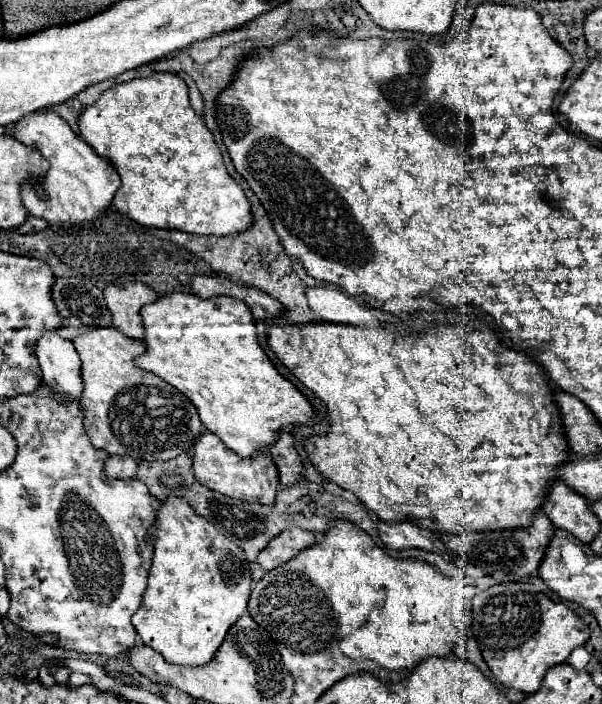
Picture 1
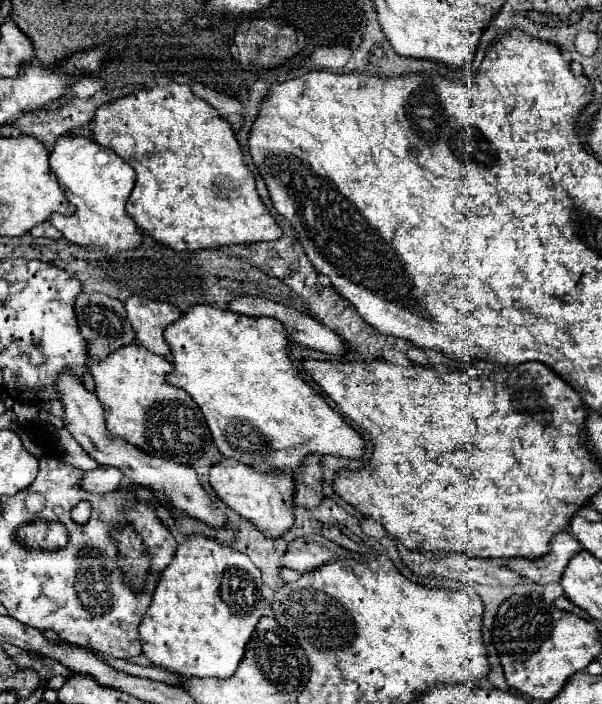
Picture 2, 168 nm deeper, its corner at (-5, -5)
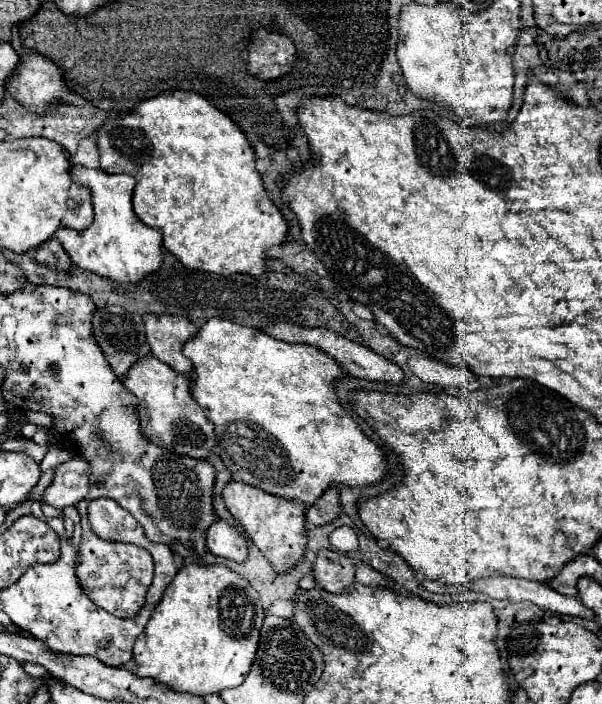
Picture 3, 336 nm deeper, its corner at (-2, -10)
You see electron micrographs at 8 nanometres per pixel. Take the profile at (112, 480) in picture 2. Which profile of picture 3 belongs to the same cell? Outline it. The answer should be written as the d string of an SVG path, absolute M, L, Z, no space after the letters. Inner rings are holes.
M74 456L72 460L64 462L62 466L58 466L54 482L50 484L50 488L46 488L42 500L58 508L78 504L90 490L90 470L90 462L82 456Z

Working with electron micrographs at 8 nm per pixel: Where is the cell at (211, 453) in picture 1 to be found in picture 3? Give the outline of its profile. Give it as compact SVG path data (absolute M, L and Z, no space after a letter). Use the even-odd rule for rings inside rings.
M228 482L222 490L222 498L230 514L246 528L250 540L260 548L264 556L272 562L272 566L280 572L290 570L298 564L306 550L306 530L304 530L304 514L306 506L298 500L286 500L280 496L272 496L256 486L248 486L244 482Z

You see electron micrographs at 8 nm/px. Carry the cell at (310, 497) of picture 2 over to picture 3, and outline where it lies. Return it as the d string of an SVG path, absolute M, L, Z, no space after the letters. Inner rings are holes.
M328 486L324 494L306 510L306 524L308 526L320 526L332 522L340 514L340 504L338 504L338 488Z

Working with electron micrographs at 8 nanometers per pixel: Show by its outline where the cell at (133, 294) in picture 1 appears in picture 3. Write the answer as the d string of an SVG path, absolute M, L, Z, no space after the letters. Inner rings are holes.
M146 314L144 316L146 342L152 354L180 374L190 374L192 364L182 354L186 338L196 334L196 326L188 318L168 314Z

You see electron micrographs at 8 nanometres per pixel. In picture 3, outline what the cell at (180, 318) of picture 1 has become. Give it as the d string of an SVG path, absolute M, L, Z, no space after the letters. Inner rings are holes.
M210 318L194 338L182 344L182 354L194 368L190 394L214 424L214 450L232 472L234 480L310 506L328 484L366 486L386 476L382 450L358 428L336 398L332 384L334 378L344 376L342 368L314 346L290 344L226 318Z

